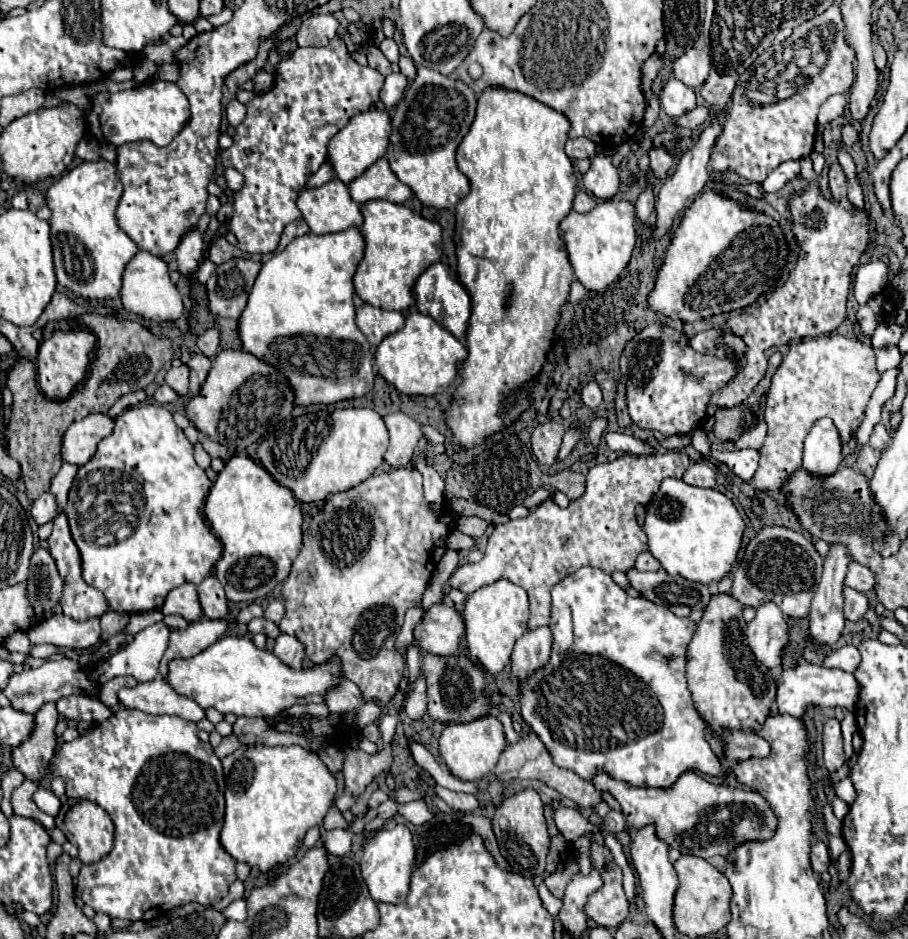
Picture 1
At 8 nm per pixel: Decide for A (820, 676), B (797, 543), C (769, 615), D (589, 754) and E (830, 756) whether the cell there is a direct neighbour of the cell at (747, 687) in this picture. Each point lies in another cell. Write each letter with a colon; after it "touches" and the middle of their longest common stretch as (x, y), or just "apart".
A: touches (775, 695)
B: touches (737, 600)
C: touches (751, 650)
D: touches (687, 681)
E: apart

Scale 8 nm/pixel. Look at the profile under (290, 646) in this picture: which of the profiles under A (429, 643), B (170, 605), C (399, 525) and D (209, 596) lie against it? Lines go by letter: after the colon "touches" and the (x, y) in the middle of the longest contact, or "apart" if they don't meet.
A: apart
B: apart
C: touches (297, 640)
D: apart

